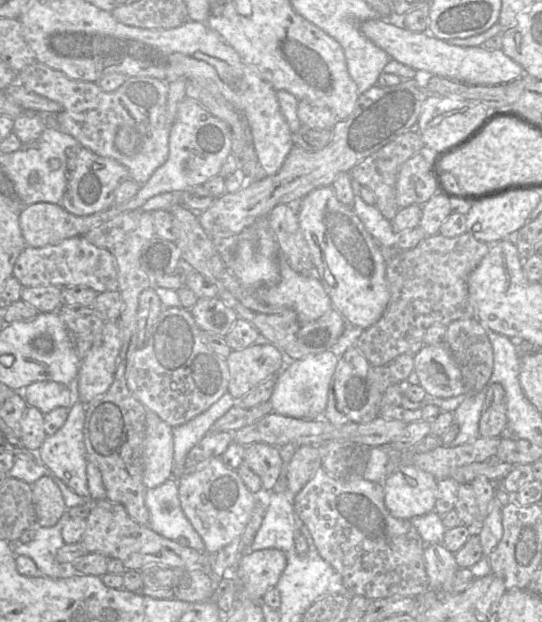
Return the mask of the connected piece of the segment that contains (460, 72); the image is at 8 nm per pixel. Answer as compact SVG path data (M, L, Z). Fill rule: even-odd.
M386 19L367 20L360 25L360 31L376 46L396 60L416 71L445 77L471 85L499 85L522 77L525 72L521 65L499 50L488 50L482 46L463 47L448 44L428 32L412 32L400 24Z

